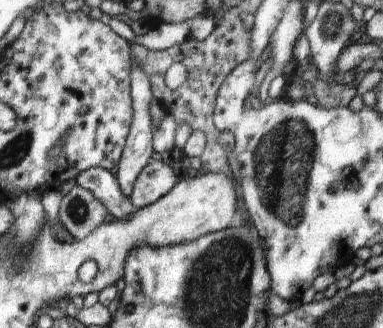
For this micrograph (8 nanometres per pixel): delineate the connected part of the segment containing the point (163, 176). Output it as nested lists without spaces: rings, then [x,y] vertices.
[[[155,156],[135,179],[129,200],[136,209],[149,206],[165,196],[178,180],[180,176],[173,173],[171,166]]]

